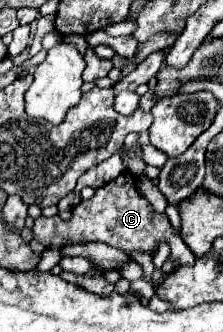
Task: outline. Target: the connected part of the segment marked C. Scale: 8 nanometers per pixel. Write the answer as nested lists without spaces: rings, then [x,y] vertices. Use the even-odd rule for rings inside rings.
[[[130,174],[118,176],[116,180],[98,188],[94,198],[82,200],[78,206],[74,206],[72,218],[68,222],[64,222],[60,216],[52,216],[52,218],[40,216],[40,218],[36,218],[32,230],[34,230],[34,238],[38,242],[42,242],[44,246],[54,246],[54,244],[62,246],[64,242],[70,242],[70,244],[104,242],[112,248],[124,250],[126,254],[132,250],[142,250],[142,252],[152,254],[152,250],[158,244],[168,242],[170,250],[172,250],[170,256],[178,266],[192,264],[196,260],[196,256],[184,244],[180,234],[174,234],[168,216],[154,212],[152,206],[148,204],[148,200],[142,194],[138,194],[136,182],[134,182],[134,178],[130,178]],[[92,238],[102,238],[102,240],[92,240]]]

